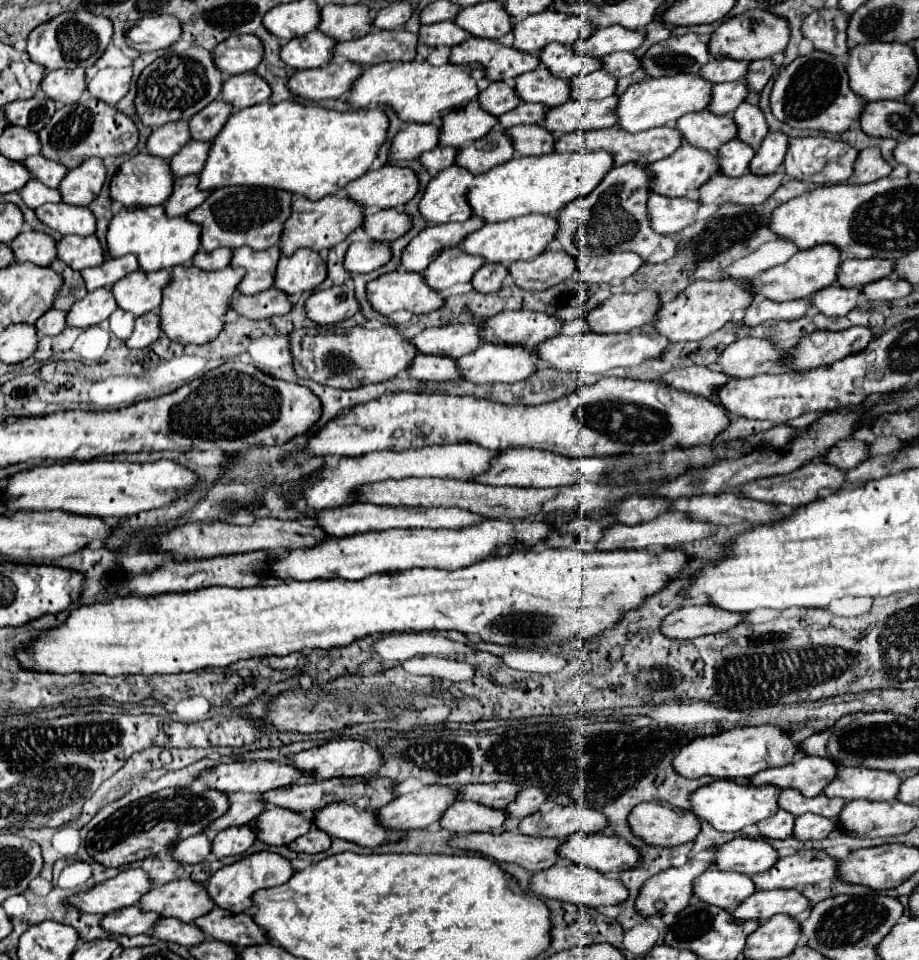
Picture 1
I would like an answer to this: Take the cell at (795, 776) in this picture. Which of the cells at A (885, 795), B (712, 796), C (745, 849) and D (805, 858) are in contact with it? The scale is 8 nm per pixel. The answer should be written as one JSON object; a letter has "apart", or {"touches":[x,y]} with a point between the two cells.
{"A":{"touches":[831,780]},"B":{"touches":[766,784]},"C":"apart","D":"apart"}

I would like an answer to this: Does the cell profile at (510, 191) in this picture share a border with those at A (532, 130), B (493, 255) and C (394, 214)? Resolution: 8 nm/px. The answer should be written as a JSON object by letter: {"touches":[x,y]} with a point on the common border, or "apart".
{"A":{"touches":[534,155]},"B":{"touches":[518,217]},"C":"apart"}

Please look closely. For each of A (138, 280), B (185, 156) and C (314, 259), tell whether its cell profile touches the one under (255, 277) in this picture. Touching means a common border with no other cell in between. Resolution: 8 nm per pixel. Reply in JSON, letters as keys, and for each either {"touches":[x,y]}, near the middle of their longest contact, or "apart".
{"A":"apart","B":"apart","C":{"touches":[275,271]}}

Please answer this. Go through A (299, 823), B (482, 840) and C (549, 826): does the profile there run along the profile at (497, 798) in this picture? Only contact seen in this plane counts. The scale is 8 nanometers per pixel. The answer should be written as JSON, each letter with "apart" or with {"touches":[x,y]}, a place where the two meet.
{"A":"apart","B":"apart","C":"apart"}

